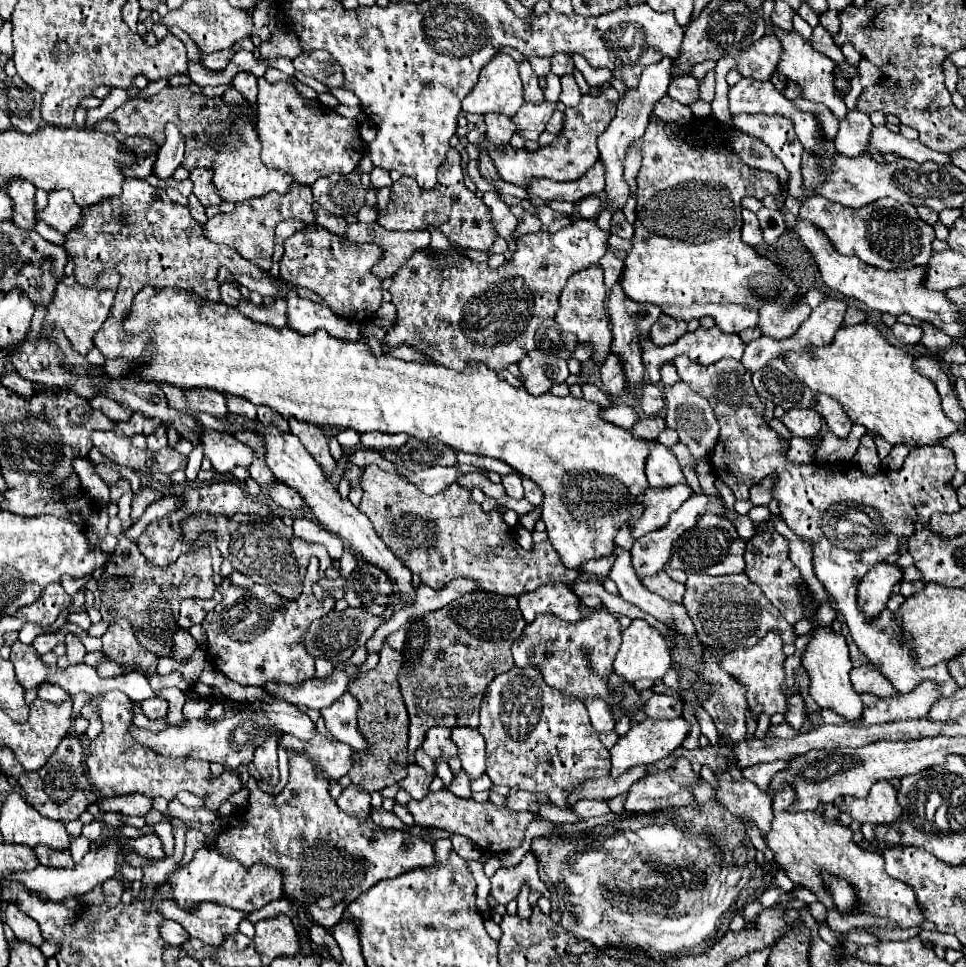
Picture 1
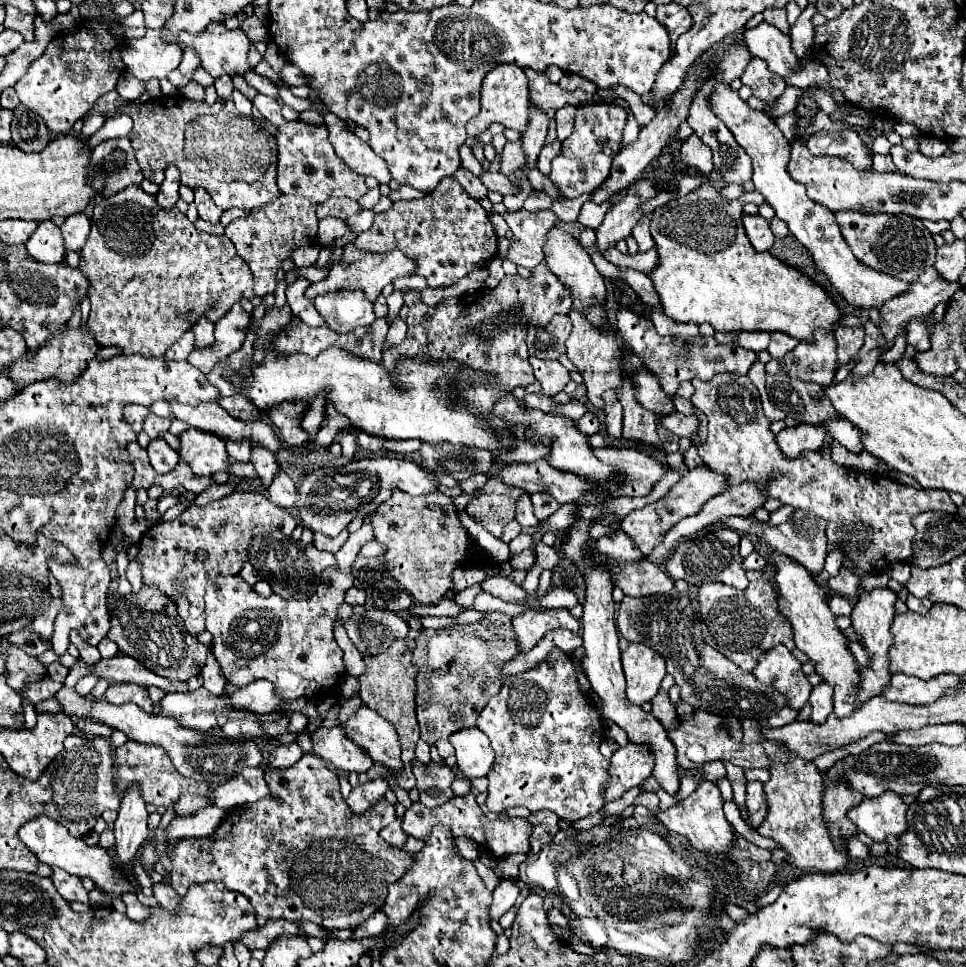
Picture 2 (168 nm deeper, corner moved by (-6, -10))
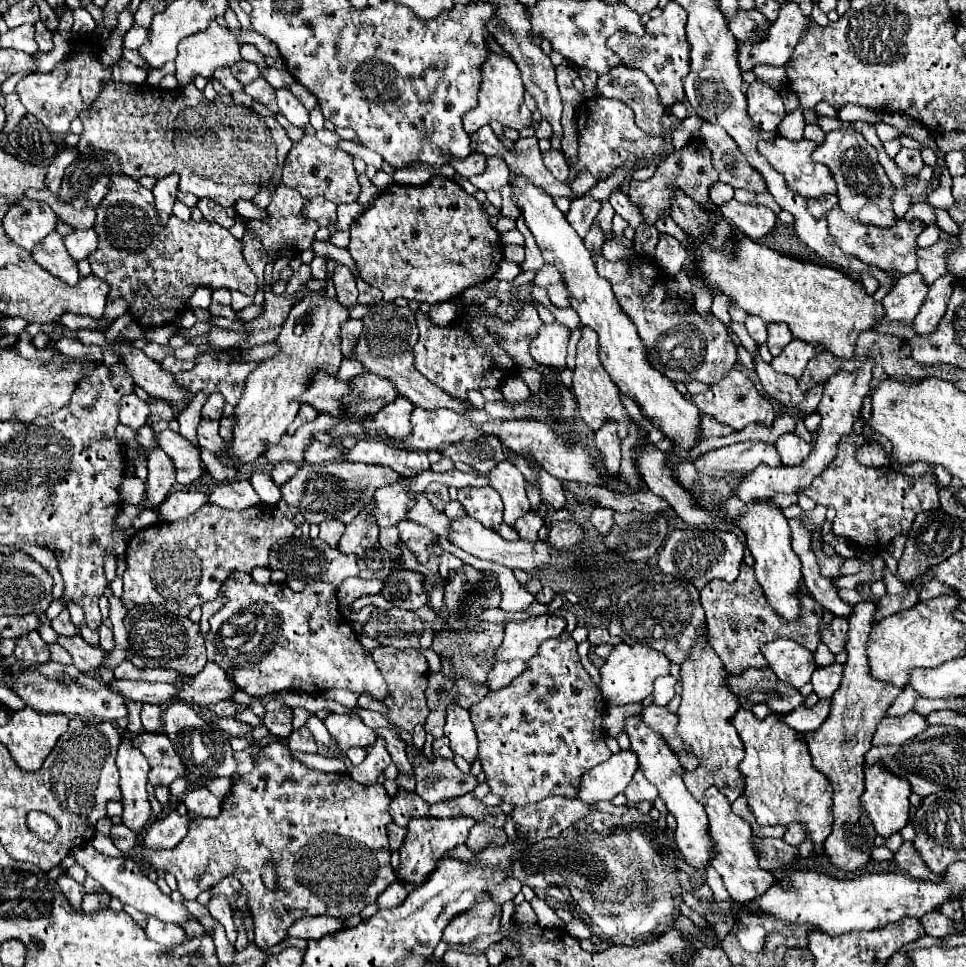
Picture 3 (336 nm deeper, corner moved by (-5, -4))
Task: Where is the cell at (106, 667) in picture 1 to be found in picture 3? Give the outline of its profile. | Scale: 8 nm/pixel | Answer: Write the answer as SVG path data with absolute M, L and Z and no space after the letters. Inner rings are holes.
M144 705L142 709L142 723L144 731L162 731L162 709L160 705Z

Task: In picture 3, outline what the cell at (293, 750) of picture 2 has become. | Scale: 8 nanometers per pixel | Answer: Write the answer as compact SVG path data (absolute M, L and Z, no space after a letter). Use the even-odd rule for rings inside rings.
M304 725L304 727L298 727L292 731L292 735L288 737L288 747L294 751L306 751L306 753L316 753L318 745L314 741L314 735L310 733L310 729Z

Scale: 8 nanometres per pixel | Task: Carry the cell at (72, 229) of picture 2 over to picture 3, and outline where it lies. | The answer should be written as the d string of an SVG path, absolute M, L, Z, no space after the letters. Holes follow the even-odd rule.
M76 229L68 237L64 237L64 245L74 261L82 261L88 259L90 253L98 249L98 235L94 229L86 229L86 231Z

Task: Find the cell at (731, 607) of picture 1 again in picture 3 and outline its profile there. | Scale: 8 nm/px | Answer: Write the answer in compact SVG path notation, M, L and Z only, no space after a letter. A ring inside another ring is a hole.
M740 565L740 575L734 583L726 581L710 581L700 591L700 603L706 611L706 623L708 623L708 643L714 647L718 657L722 657L726 669L732 675L742 675L746 669L764 669L768 667L766 657L760 653L760 645L770 643L778 637L788 637L798 641L810 651L816 651L818 643L822 641L830 649L830 653L838 655L844 651L846 645L846 633L848 633L848 619L846 617L834 617L830 623L824 623L822 619L822 607L810 597L800 591L799 593L800 613L796 621L784 621L768 603L762 587L758 585L754 577L754 569L748 565ZM762 663L762 665L760 665Z

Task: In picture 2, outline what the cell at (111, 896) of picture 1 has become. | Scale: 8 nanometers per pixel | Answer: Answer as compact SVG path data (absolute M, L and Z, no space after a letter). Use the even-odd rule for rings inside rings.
M125 893L121 899L123 899L125 907L127 907L125 913L127 913L131 919L145 919L145 917L147 917L147 907L139 903L139 899L137 899L135 893Z

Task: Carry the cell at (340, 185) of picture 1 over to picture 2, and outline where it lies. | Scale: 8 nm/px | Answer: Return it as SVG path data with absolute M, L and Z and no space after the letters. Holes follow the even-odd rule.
M329 197L327 203L319 203L317 205L317 217L339 217L339 219L347 219L351 215L361 213L361 205L349 197Z

